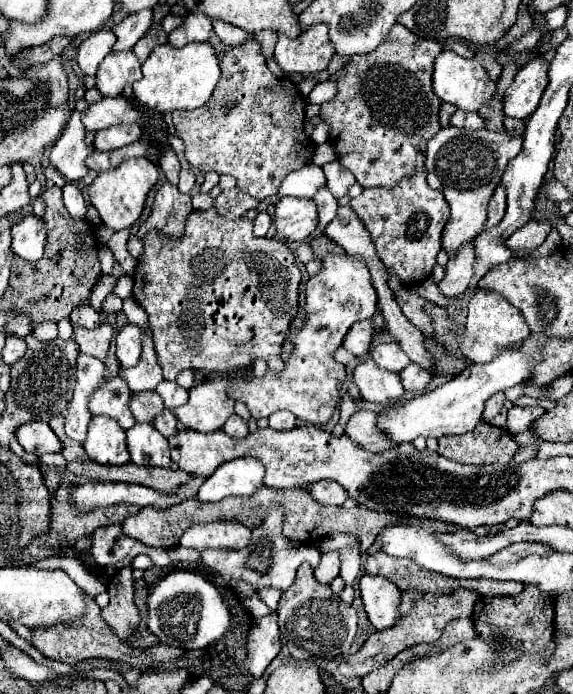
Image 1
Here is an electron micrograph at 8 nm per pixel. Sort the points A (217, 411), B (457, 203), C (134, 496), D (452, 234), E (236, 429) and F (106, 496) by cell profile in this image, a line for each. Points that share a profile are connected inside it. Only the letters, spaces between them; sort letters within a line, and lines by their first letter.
A
B D
C F
E

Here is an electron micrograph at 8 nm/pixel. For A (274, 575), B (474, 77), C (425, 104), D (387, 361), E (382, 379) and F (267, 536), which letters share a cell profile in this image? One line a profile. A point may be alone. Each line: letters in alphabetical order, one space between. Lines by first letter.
A F
B
C
D
E

